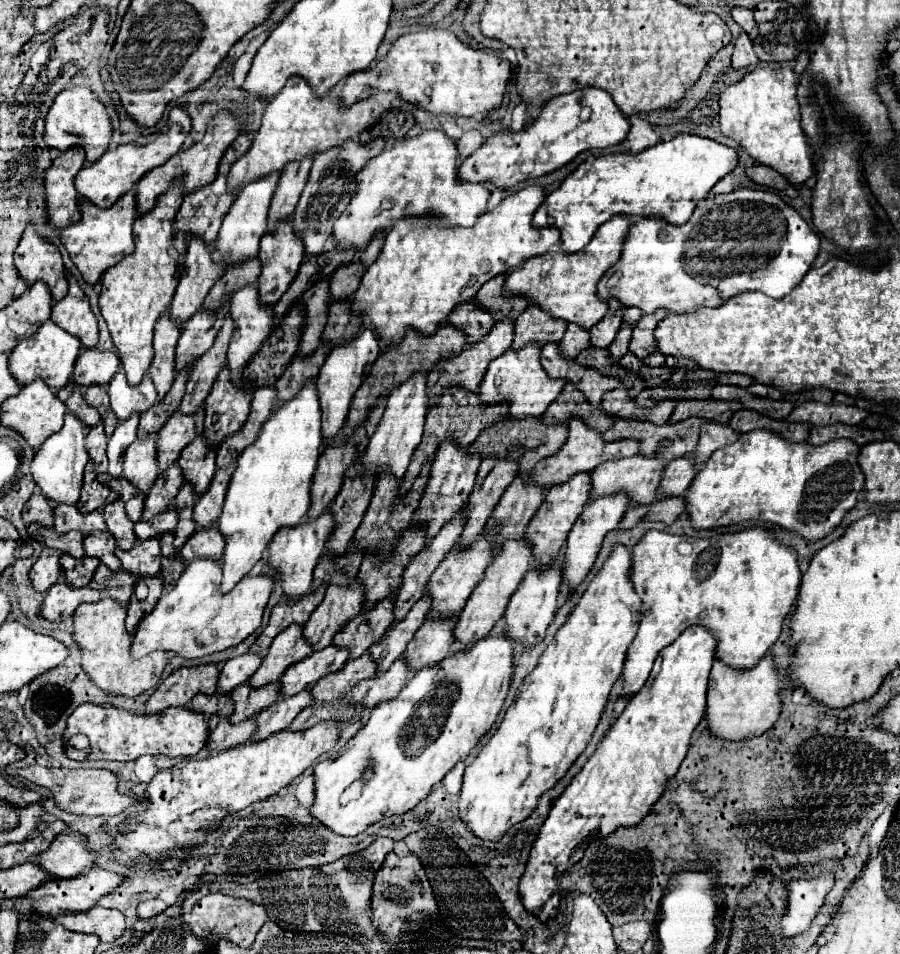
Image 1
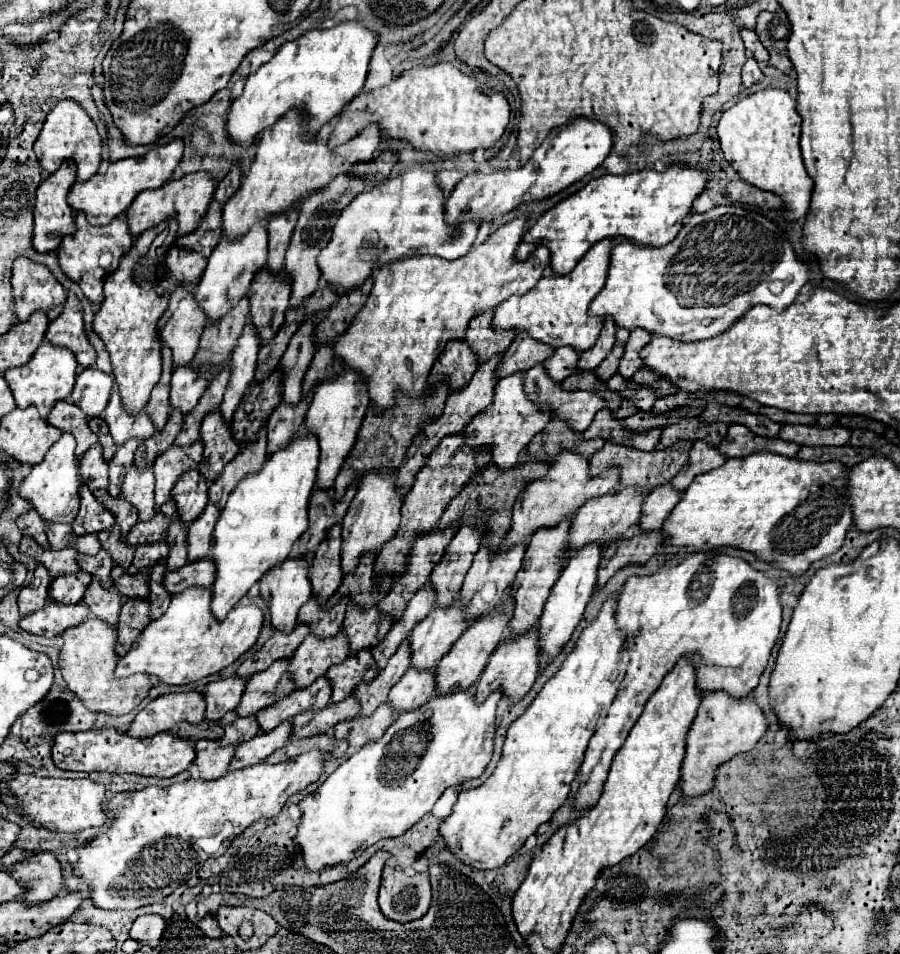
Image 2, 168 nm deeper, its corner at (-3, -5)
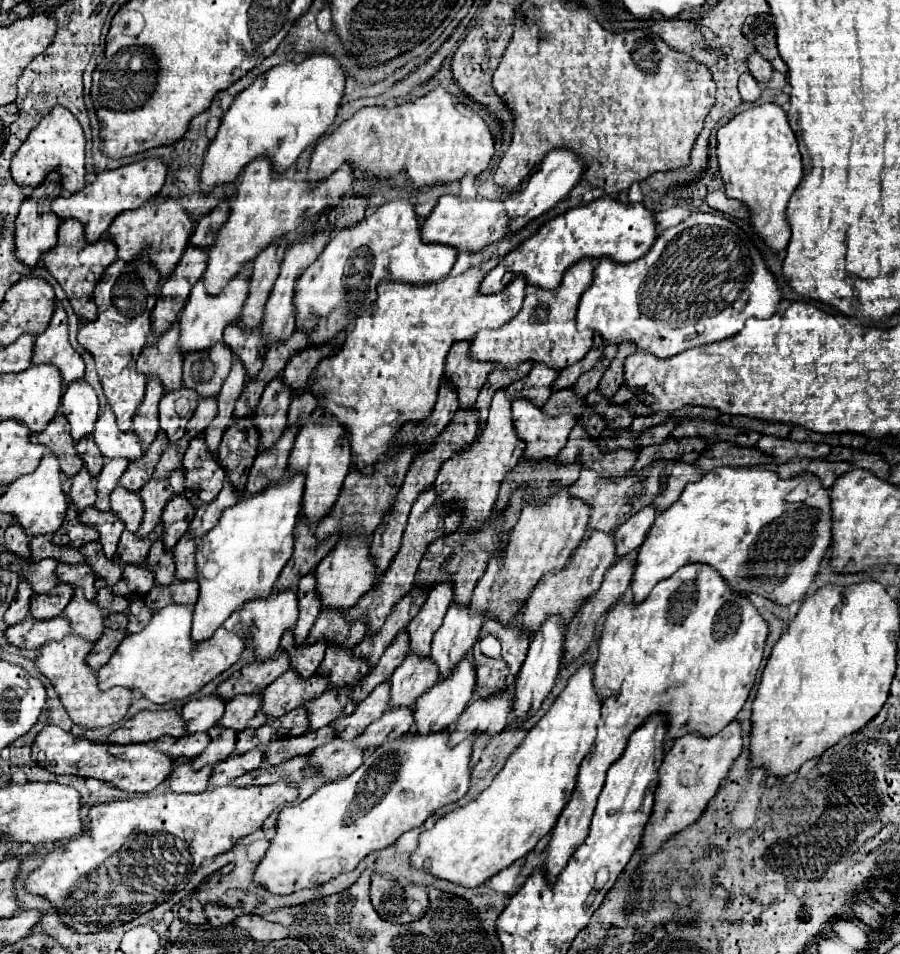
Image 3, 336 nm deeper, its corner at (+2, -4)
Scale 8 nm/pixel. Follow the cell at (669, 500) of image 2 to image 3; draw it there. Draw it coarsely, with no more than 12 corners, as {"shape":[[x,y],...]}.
{"shape":[[644,506],[616,528],[616,554],[638,550],[656,518]]}

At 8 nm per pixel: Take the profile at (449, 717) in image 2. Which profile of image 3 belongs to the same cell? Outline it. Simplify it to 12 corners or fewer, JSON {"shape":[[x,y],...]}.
{"shape":[[406,732],[282,808],[254,880],[350,872],[470,786],[476,736]]}

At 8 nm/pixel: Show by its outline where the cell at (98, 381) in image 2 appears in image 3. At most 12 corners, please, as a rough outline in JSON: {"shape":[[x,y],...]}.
{"shape":[[86,380],[66,386],[60,412],[72,438],[92,434],[98,396]]}

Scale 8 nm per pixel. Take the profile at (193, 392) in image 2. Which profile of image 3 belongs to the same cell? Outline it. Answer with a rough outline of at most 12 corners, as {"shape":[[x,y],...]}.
{"shape":[[192,388],[170,390],[160,400],[160,428],[172,442],[186,432],[188,418],[176,412],[176,400],[198,404]]}

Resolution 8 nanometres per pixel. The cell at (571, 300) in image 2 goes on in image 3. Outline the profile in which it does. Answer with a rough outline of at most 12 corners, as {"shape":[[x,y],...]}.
{"shape":[[594,260],[554,290],[526,288],[520,312],[478,332],[472,358],[550,368],[576,364],[592,330],[576,328]]}

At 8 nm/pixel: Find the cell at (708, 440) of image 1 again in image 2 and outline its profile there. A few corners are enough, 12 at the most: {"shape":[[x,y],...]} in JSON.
{"shape":[[695,441],[689,461],[671,481],[683,493],[697,475],[727,461],[703,441]]}

